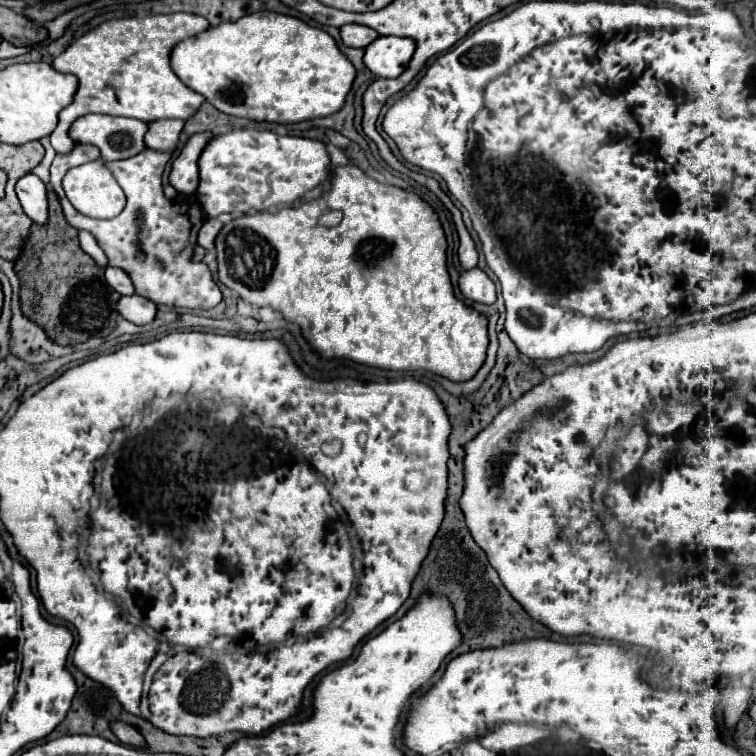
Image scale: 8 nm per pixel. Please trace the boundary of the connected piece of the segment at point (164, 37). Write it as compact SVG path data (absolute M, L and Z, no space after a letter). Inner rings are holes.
M157 14L157 16L129 16L129 18L115 18L109 22L103 22L95 30L79 36L63 54L59 54L53 60L53 68L57 72L69 72L79 78L79 90L73 98L73 104L69 104L61 114L59 114L59 124L55 132L51 134L51 146L55 148L57 154L69 154L73 150L73 142L67 136L69 124L85 114L99 112L99 114L111 114L111 116L127 116L127 118L137 118L143 122L155 122L155 120L165 120L165 118L179 118L179 120L189 120L205 102L205 98L191 88L187 88L171 70L169 58L173 48L201 30L207 30L209 22L203 16L197 14Z

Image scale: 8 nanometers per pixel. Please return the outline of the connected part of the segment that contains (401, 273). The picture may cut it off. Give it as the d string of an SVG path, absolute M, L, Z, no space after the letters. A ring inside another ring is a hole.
M341 166L341 168L337 168L331 184L333 184L333 188L331 188L329 194L321 196L319 200L307 202L307 204L303 204L299 208L283 208L277 214L257 212L253 216L241 216L241 218L235 218L233 222L225 224L221 228L217 240L215 240L217 264L219 264L219 280L229 290L237 292L245 302L251 302L257 308L273 308L287 322L297 324L301 328L303 338L311 344L311 350L317 352L325 360L347 358L347 360L353 360L357 364L375 366L375 368L381 368L381 370L403 370L403 372L425 370L425 372L433 372L437 376L443 376L443 378L447 378L451 382L467 382L467 380L471 380L477 374L477 370L483 366L485 356L487 356L487 346L489 346L487 316L477 312L475 308L467 306L459 298L455 298L451 278L449 278L449 272L447 272L447 256L445 256L447 242L445 242L443 228L441 228L439 218L433 212L433 208L425 200L421 200L417 194L413 194L409 190L389 186L389 184L381 184L381 182L365 176L357 166Z

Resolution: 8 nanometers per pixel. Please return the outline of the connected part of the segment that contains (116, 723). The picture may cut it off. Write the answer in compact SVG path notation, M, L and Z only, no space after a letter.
M113 720L111 722L111 730L115 732L115 736L123 742L123 744L129 744L129 746L137 746L137 748L141 748L141 746L145 746L145 740L143 740L143 736L133 728L133 726L129 726L129 724L125 724L125 722L121 722L121 720Z

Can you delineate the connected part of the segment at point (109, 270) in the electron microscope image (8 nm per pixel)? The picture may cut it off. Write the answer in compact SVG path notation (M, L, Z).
M107 266L105 268L105 278L107 278L107 284L117 290L119 294L135 294L135 288L133 288L133 282L129 280L129 276L121 270L121 268L115 268L115 266Z

